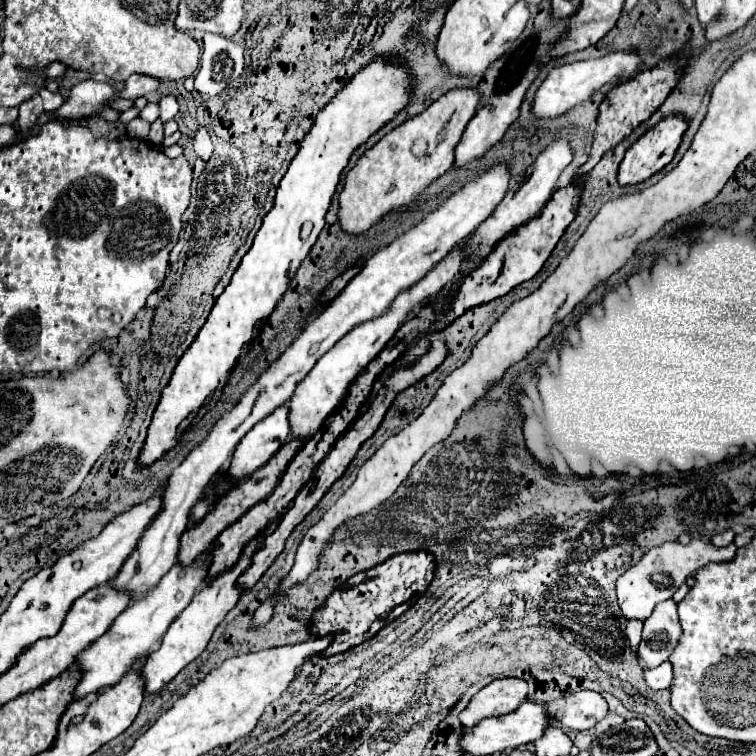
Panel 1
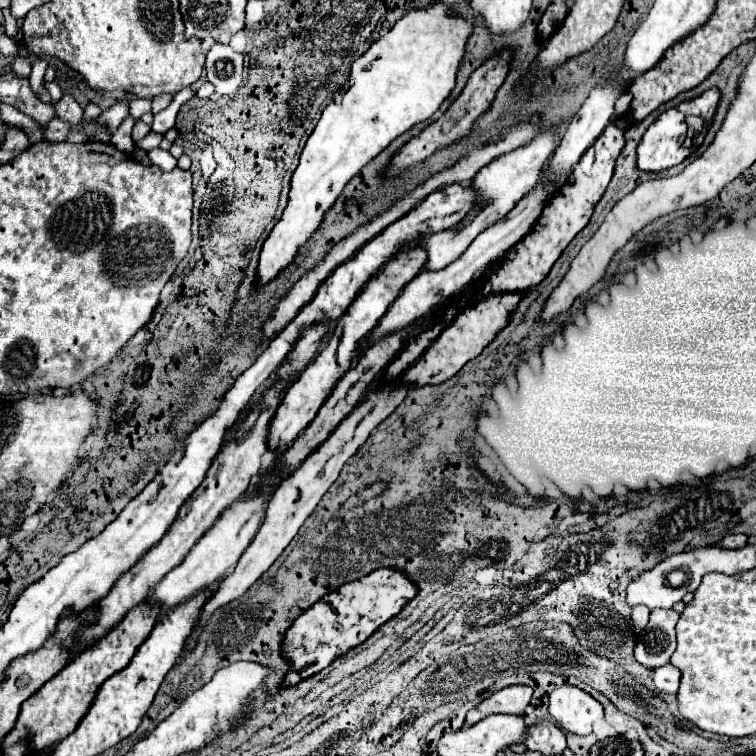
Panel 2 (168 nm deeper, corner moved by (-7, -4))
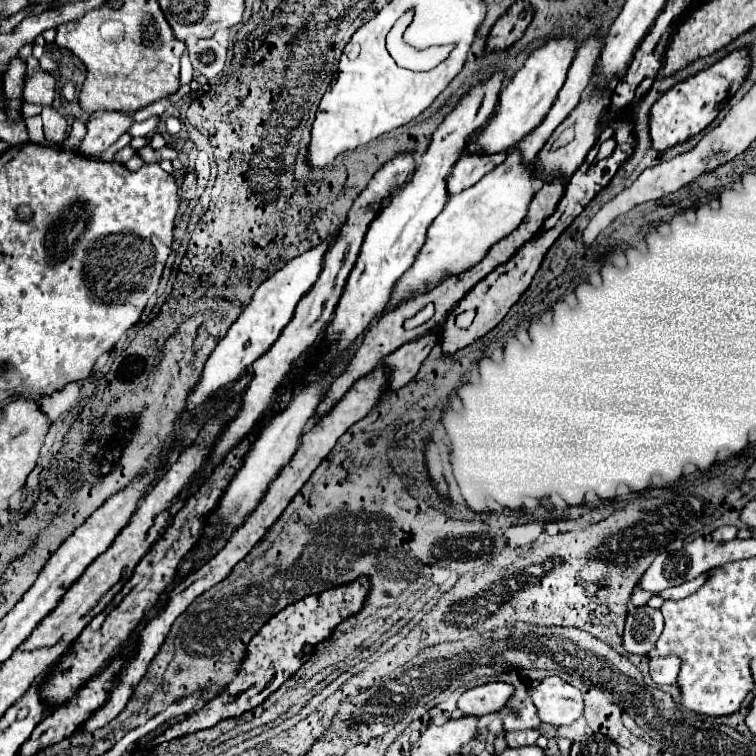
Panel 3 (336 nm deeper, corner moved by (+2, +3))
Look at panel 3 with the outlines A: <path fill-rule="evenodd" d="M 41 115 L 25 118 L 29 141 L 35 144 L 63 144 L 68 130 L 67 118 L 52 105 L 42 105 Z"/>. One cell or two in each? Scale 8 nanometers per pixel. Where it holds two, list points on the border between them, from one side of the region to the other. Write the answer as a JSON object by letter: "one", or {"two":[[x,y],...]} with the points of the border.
{"A":{"two":[[41,115],[42,133],[46,143]]}}

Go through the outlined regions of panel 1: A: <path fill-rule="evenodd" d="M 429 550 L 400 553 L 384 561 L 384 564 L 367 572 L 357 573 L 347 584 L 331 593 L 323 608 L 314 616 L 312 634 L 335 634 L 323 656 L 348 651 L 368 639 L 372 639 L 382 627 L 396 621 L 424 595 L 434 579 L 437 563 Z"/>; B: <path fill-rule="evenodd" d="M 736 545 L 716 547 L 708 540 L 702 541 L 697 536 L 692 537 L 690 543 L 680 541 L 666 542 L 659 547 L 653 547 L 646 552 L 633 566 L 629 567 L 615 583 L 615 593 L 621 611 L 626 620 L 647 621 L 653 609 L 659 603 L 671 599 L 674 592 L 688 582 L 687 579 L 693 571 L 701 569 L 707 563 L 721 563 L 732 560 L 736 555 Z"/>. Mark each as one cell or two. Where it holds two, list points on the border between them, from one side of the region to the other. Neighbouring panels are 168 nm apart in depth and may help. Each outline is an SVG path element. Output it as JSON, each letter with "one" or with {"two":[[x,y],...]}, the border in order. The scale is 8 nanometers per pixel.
{"A":"one","B":"one"}

